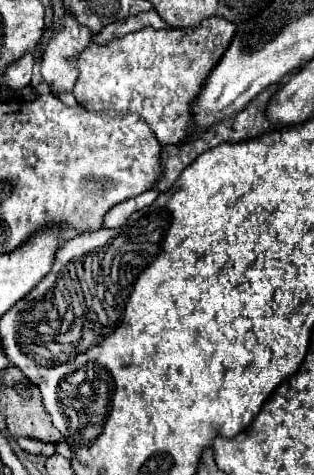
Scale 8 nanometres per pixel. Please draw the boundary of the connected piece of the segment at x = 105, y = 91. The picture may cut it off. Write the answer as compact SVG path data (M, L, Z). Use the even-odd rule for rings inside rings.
M208 17L202 25L194 29L172 29L172 31L156 31L152 27L144 27L136 33L126 33L126 37L116 37L110 45L94 45L90 43L78 55L78 79L74 85L76 101L96 113L138 113L150 131L156 135L160 145L178 145L186 141L186 127L190 123L190 101L198 95L202 81L218 63L222 53L226 51L236 25L226 21L224 17Z

